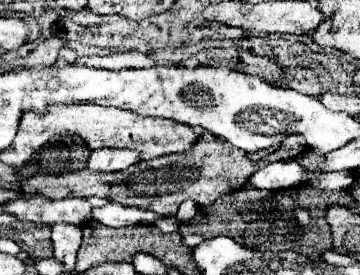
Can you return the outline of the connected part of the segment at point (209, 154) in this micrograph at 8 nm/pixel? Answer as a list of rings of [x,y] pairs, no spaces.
[[[205,133],[199,137],[199,141],[193,145],[187,153],[175,153],[165,155],[153,161],[139,161],[131,165],[129,169],[119,173],[89,173],[73,171],[73,173],[61,173],[61,175],[35,175],[21,183],[21,189],[29,195],[41,193],[47,197],[105,197],[111,201],[117,201],[121,205],[129,207],[141,207],[151,209],[165,217],[175,217],[177,207],[185,199],[193,199],[197,205],[213,205],[223,193],[235,193],[239,191],[251,173],[259,171],[263,165],[273,161],[289,161],[297,159],[301,153],[307,151],[307,143],[299,135],[287,137],[281,147],[267,155],[261,161],[249,161],[245,151],[233,147],[231,143],[223,141],[221,137],[215,137],[213,133]]]

